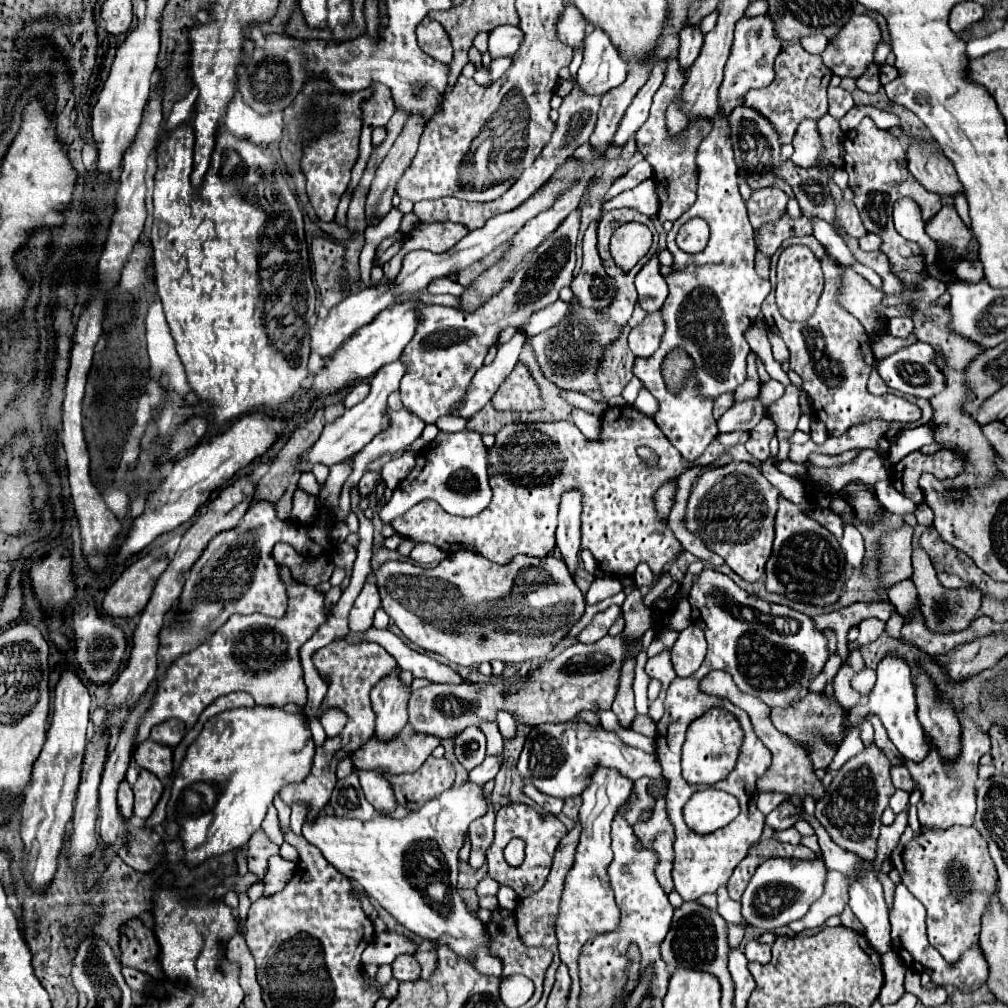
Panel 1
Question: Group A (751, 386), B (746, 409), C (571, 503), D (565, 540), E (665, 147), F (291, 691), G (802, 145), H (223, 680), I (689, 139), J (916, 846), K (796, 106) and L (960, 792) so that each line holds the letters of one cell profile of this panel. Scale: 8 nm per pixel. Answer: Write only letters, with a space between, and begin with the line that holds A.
A
B
C D
E I
F H
G
J
K
L

